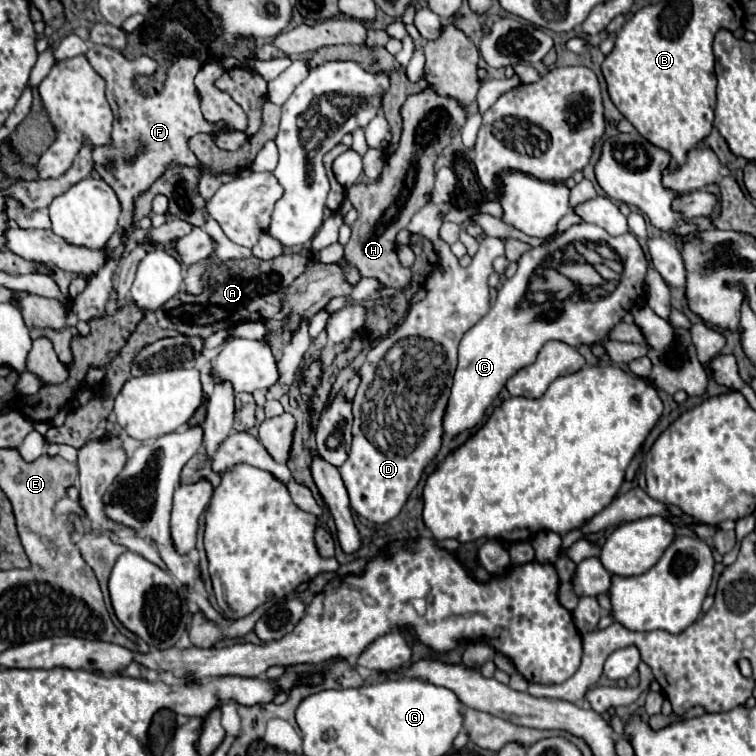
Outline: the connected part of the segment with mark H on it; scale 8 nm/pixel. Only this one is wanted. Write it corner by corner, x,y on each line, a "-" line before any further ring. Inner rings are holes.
428,87
406,99
402,117
404,129
400,145
396,153
386,159
378,183
354,183
346,191
346,199
358,211
358,221
352,225
352,237
344,247
344,259
358,267
362,277
374,277
396,291
404,289
412,279
412,271
404,267
396,255
396,233
404,229
412,215
430,201
434,187
434,161
442,149
450,145
452,133
460,131
464,125
466,111
458,101
442,97

